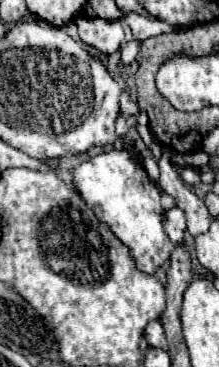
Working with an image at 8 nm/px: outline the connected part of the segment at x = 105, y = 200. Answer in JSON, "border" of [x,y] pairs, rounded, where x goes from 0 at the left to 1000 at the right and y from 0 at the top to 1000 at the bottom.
{"border":[[[562,381],[553,403],[507,403],[352,447],[333,458],[333,512],[434,578],[434,589],[498,610],[507,632],[598,676],[626,730],[708,747],[708,736],[772,708],[799,665],[744,627],[753,572],[726,550],[735,518],[699,490],[680,490],[653,458],[653,425],[616,409],[616,387]]]}

